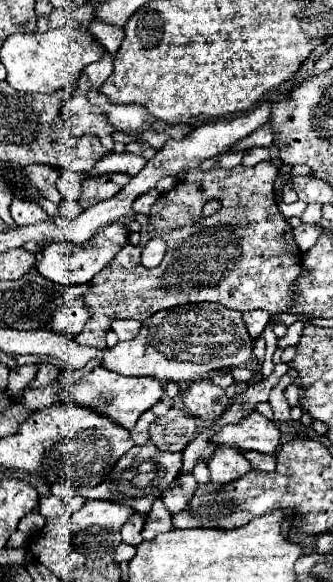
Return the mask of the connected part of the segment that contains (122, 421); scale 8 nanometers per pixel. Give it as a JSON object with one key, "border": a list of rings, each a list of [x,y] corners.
{"border":[[[93,368],[89,374],[85,374],[81,380],[73,384],[65,384],[65,376],[61,378],[63,388],[57,394],[57,404],[71,402],[81,408],[95,410],[103,414],[105,418],[111,418],[115,424],[123,426],[125,430],[131,430],[139,416],[147,412],[153,404],[157,404],[163,396],[163,384],[157,378],[135,378],[135,376],[121,376],[107,368]]]}

